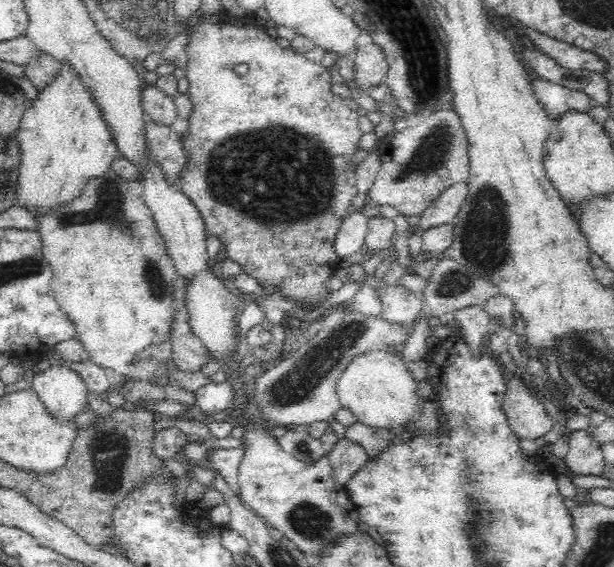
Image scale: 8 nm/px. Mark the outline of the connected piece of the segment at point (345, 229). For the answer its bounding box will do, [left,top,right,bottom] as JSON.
[334,210,368,259]

